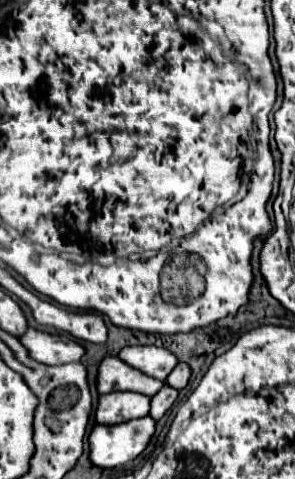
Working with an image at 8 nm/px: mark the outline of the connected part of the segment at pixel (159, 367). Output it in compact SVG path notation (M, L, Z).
M127 346L119 352L119 358L131 368L157 380L165 380L177 364L177 358L169 350L157 346Z

